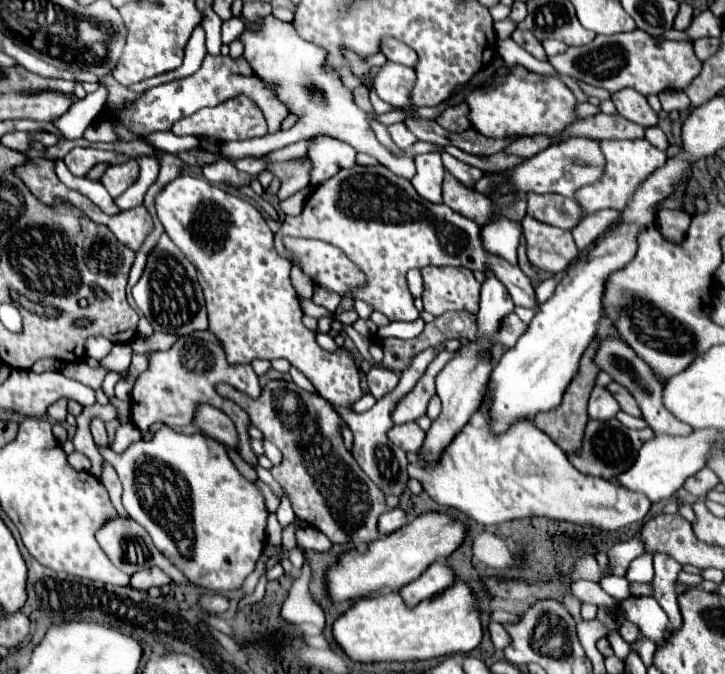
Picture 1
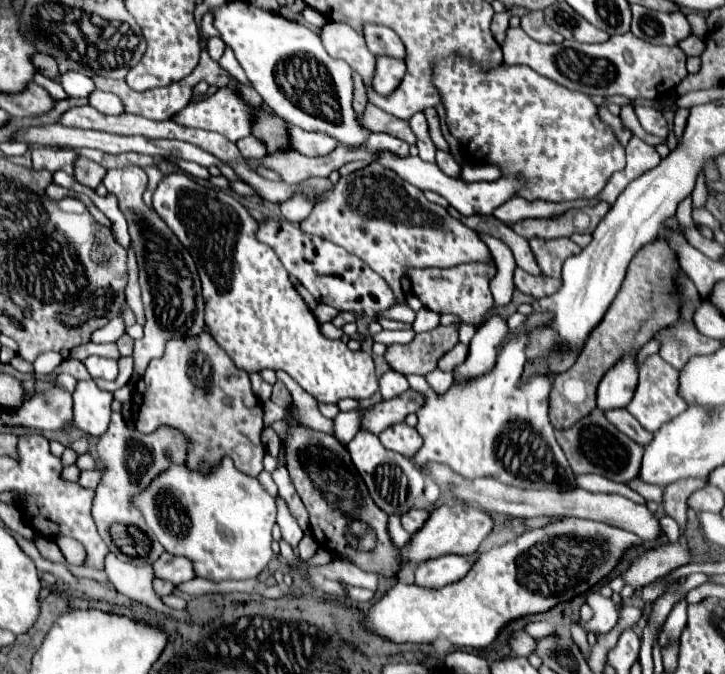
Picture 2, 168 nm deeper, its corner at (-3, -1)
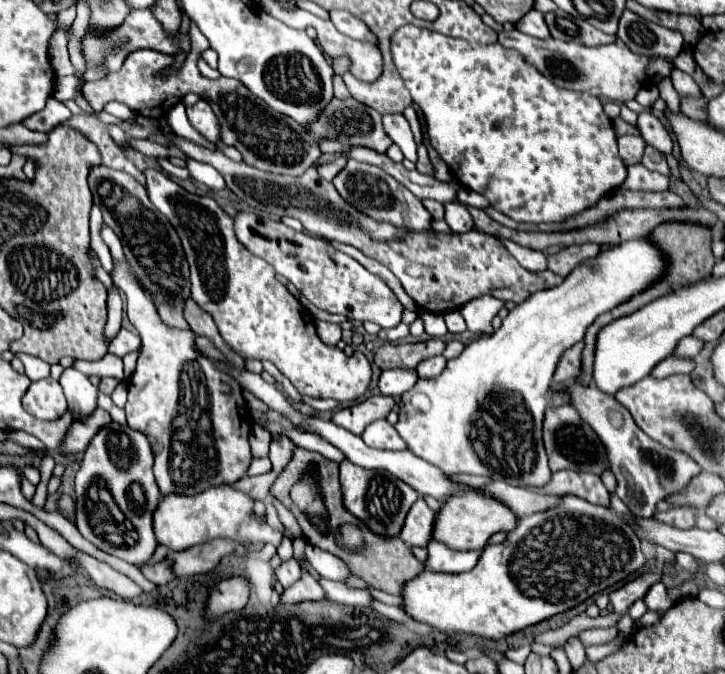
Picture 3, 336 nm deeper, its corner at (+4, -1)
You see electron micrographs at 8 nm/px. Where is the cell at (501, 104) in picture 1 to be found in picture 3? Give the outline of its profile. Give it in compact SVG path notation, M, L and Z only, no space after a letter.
M402 26L392 36L392 56L394 56L396 68L400 70L404 82L406 82L406 88L410 90L414 102L422 108L422 112L426 116L430 142L438 150L442 160L450 166L452 176L460 184L464 184L466 188L484 194L490 200L492 208L504 212L512 220L516 220L516 222L560 222L560 220L564 220L564 218L568 218L572 214L578 214L578 212L594 206L602 196L616 190L624 182L626 166L622 164L622 160L618 156L618 144L616 144L616 134L614 134L614 128L612 128L612 120L604 114L602 102L596 96L590 96L590 94L578 94L578 92L572 92L572 90L556 88L534 66L524 62L518 52L506 50L500 44L482 46L478 42L466 42L466 40L450 38L450 36L444 36L444 34L426 30L426 28Z

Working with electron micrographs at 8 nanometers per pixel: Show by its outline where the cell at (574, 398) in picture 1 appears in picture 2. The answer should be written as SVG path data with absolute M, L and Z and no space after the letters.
M663 236L645 244L631 260L623 286L611 302L603 320L589 334L577 362L563 374L555 376L551 390L549 416L555 428L569 428L573 422L589 414L595 404L595 390L603 374L627 352L647 344L653 334L679 320L679 296L675 288L675 274L681 270L677 254Z

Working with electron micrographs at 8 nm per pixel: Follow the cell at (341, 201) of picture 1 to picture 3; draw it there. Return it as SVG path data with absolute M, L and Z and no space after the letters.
M348 160L346 168L332 182L338 194L350 202L350 206L362 210L362 214L374 218L376 222L388 222L406 232L432 232L432 218L422 200L414 198L410 190L406 190L396 178L390 178L390 174L384 174L378 166Z

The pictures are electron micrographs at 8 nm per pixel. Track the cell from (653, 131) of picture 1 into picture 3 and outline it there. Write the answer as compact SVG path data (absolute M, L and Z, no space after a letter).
M646 146L646 150L644 150L644 158L642 158L642 164L644 164L648 170L656 170L656 172L660 172L660 174L664 174L664 176L670 176L670 170L668 170L666 158L664 158L658 150L654 150L652 146Z

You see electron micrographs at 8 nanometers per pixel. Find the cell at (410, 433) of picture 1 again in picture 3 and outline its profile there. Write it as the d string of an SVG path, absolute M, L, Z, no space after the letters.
M378 420L378 422L370 424L364 430L362 440L370 448L380 448L380 450L406 450L406 444L402 442L402 436L394 430L394 426L388 420Z

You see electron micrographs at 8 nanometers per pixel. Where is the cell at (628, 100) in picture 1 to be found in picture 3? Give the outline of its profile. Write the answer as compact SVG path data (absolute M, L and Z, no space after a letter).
M640 112L636 128L640 130L640 136L646 140L646 144L654 146L656 150L660 150L664 154L672 152L672 138L670 138L670 134L668 134L668 130L662 126L662 122L652 112Z

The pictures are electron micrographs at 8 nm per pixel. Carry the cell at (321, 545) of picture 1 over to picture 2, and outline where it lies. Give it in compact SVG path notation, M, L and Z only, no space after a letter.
M277 498L277 524L281 528L281 536L285 538L285 542L291 548L297 548L299 540L303 538L303 530L299 528L299 524L293 520L293 516L287 510L287 506L279 498Z

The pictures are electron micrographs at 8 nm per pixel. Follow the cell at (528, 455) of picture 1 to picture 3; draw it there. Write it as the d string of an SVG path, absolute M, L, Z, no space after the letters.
M648 238L622 242L602 256L582 262L564 278L560 286L540 290L510 310L500 330L468 344L458 358L448 360L440 376L418 380L406 394L402 394L400 418L394 428L414 454L432 462L440 470L446 470L446 474L480 474L492 480L510 482L510 486L524 488L546 486L552 472L548 468L546 448L542 442L542 420L548 406L552 374L560 354L584 338L586 328L596 320L596 316L648 288L650 282L656 282L664 274L664 268L666 262L660 250Z

